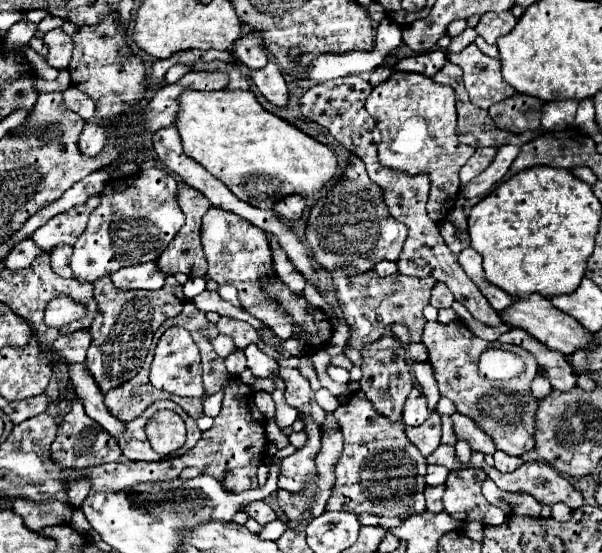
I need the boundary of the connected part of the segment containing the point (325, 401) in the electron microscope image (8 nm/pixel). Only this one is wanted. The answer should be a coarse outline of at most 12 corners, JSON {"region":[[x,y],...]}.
{"region":[[326,388],[315,392],[315,400],[326,412],[340,405],[338,398]]}

